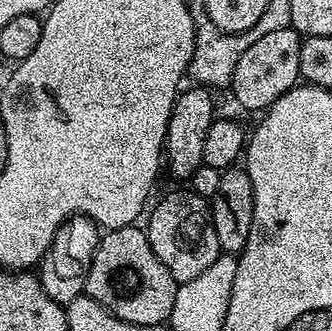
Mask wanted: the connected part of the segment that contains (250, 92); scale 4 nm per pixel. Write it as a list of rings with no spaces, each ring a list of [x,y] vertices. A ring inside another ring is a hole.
[[[293,27],[276,29],[260,37],[244,49],[240,61],[236,61],[236,69],[232,73],[229,90],[234,91],[234,99],[246,111],[265,112],[284,93],[288,93],[300,79],[300,45],[303,36]]]

